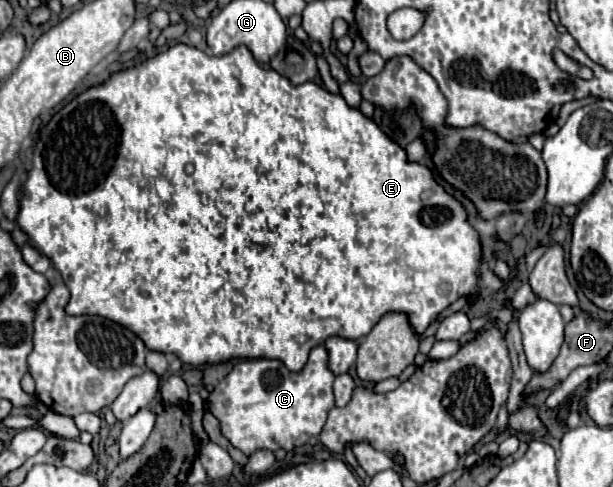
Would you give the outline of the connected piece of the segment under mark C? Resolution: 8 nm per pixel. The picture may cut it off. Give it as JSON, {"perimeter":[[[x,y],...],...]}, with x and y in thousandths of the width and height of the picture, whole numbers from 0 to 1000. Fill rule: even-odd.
{"perimeter":[[[529,708],[506,721],[496,758],[486,766],[470,762],[454,737],[405,737],[385,745],[349,795],[343,807],[343,844],[359,860],[365,897],[401,934],[411,934],[418,922],[480,926],[525,885],[535,844],[545,836],[542,786],[545,766],[535,754]]]}

